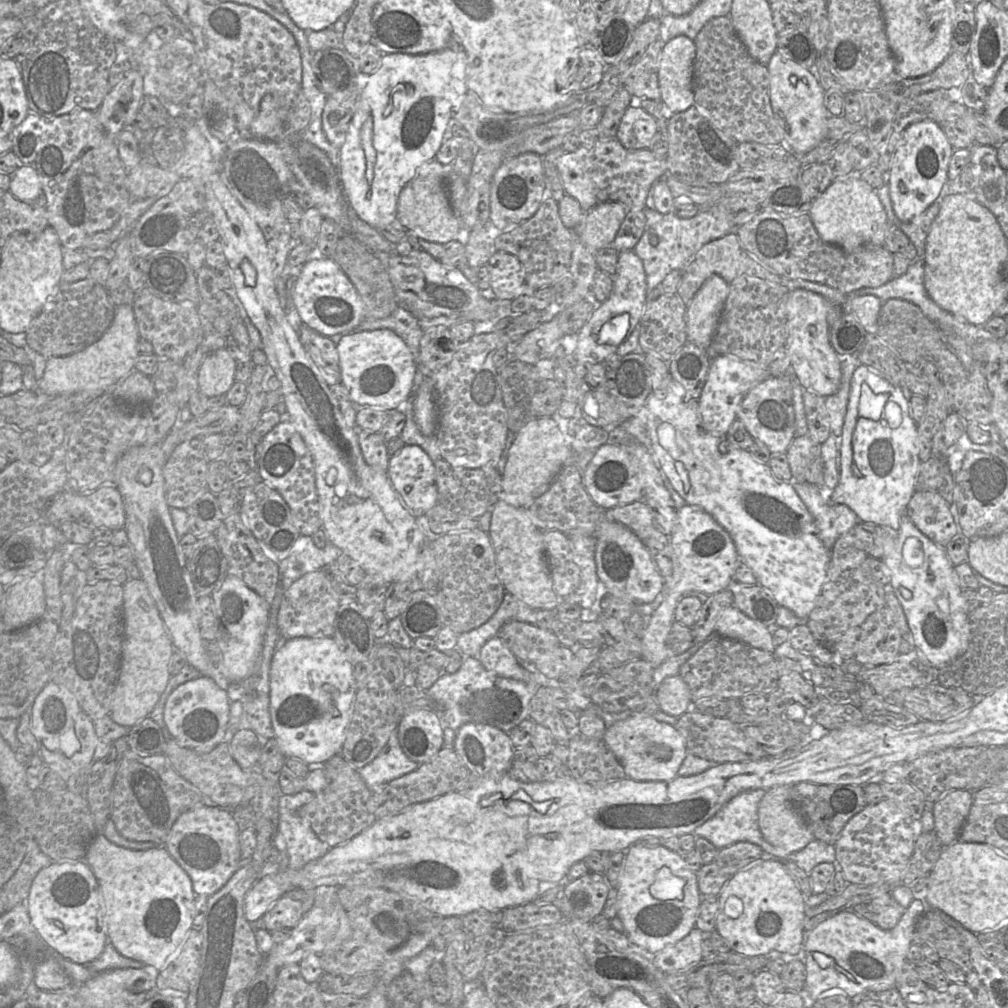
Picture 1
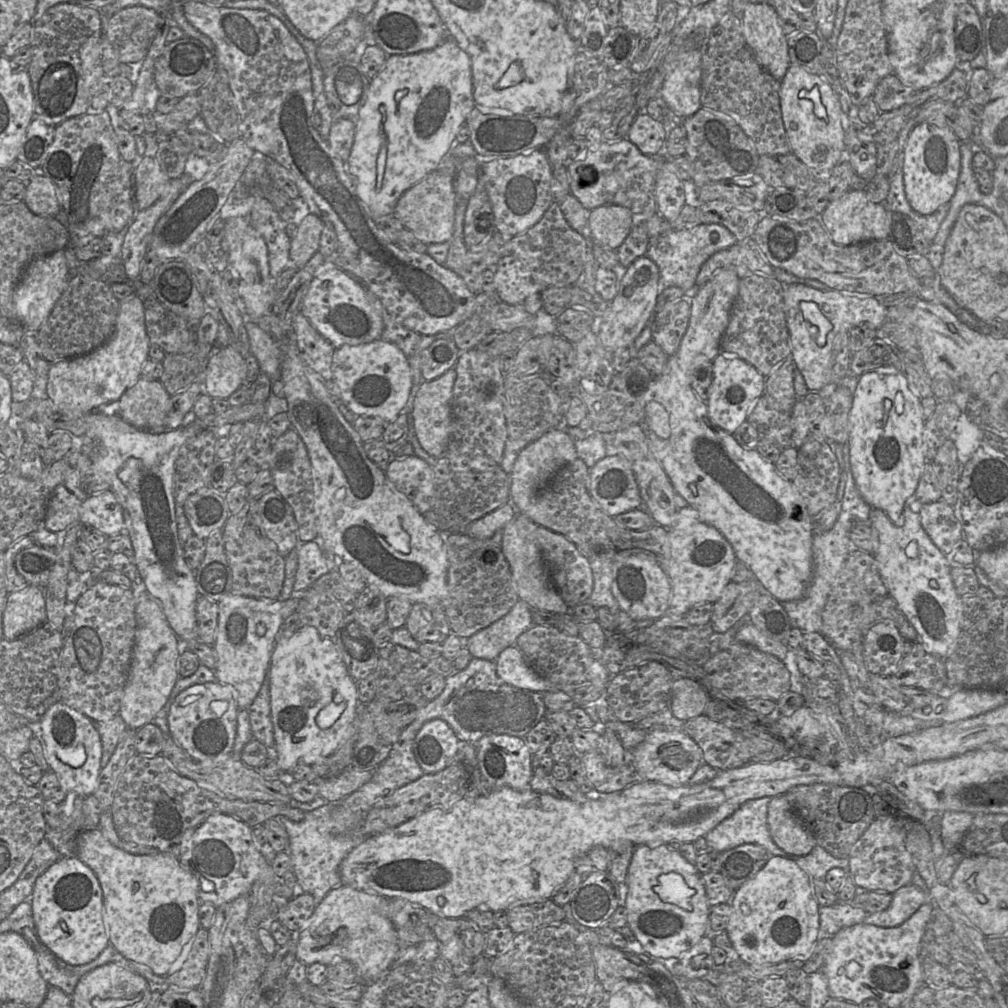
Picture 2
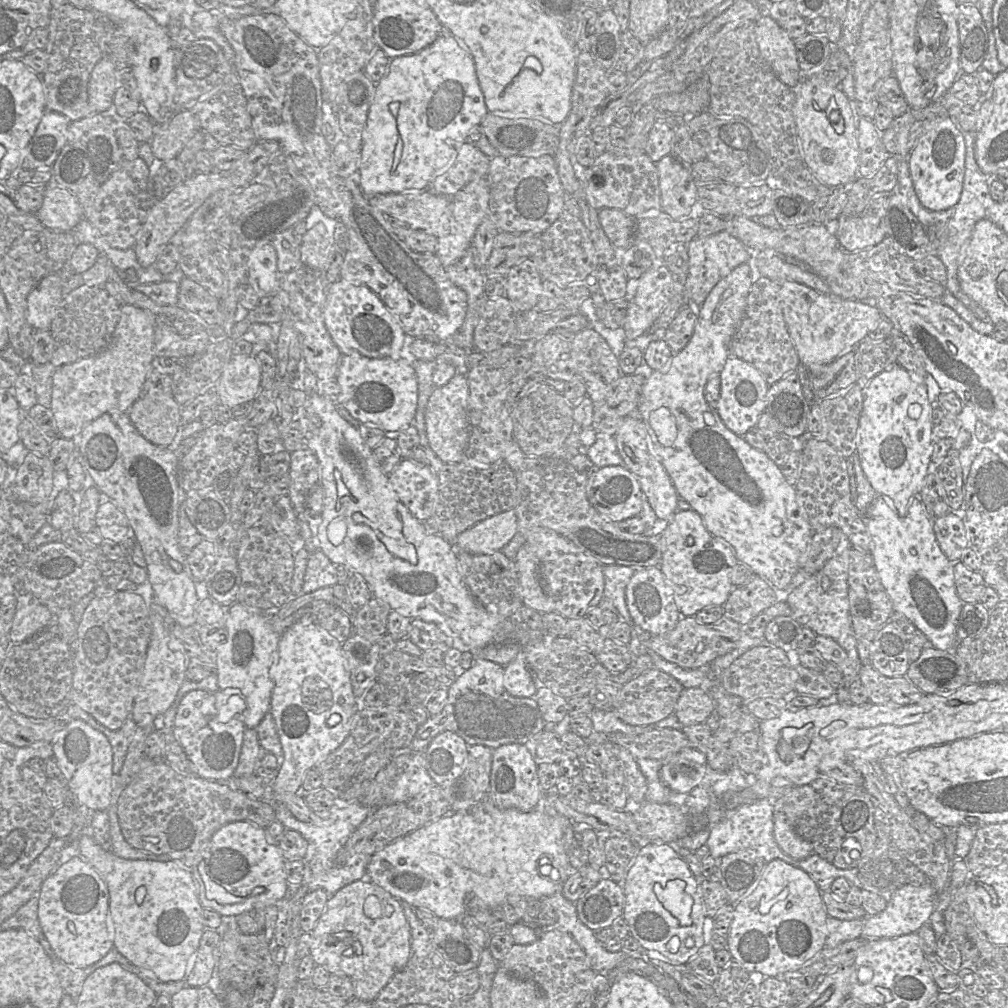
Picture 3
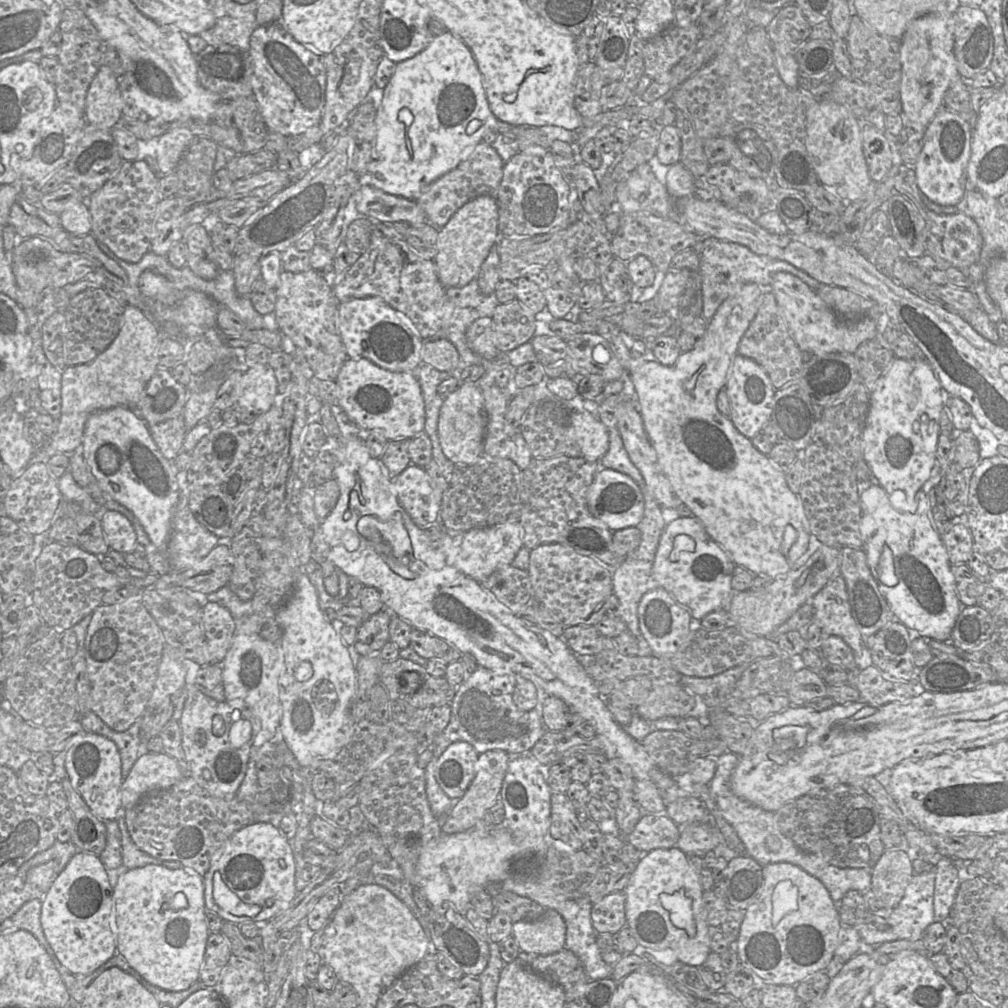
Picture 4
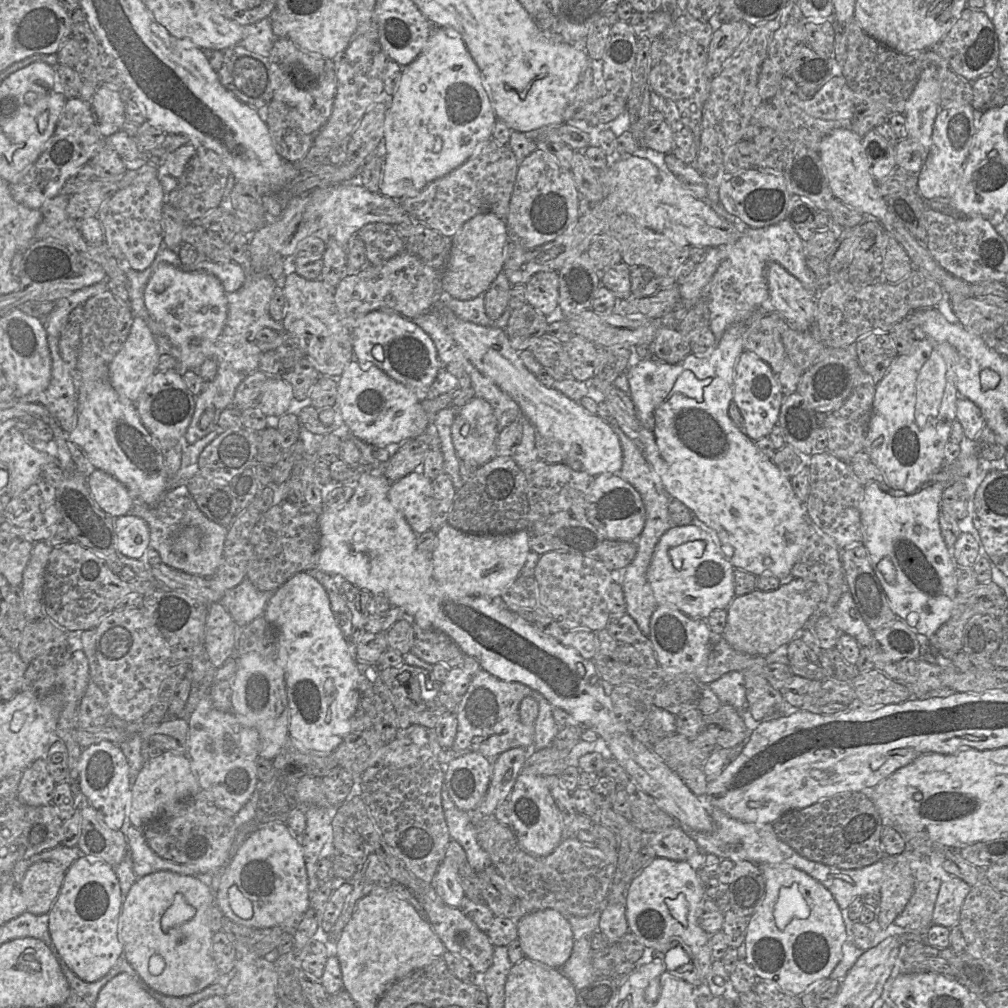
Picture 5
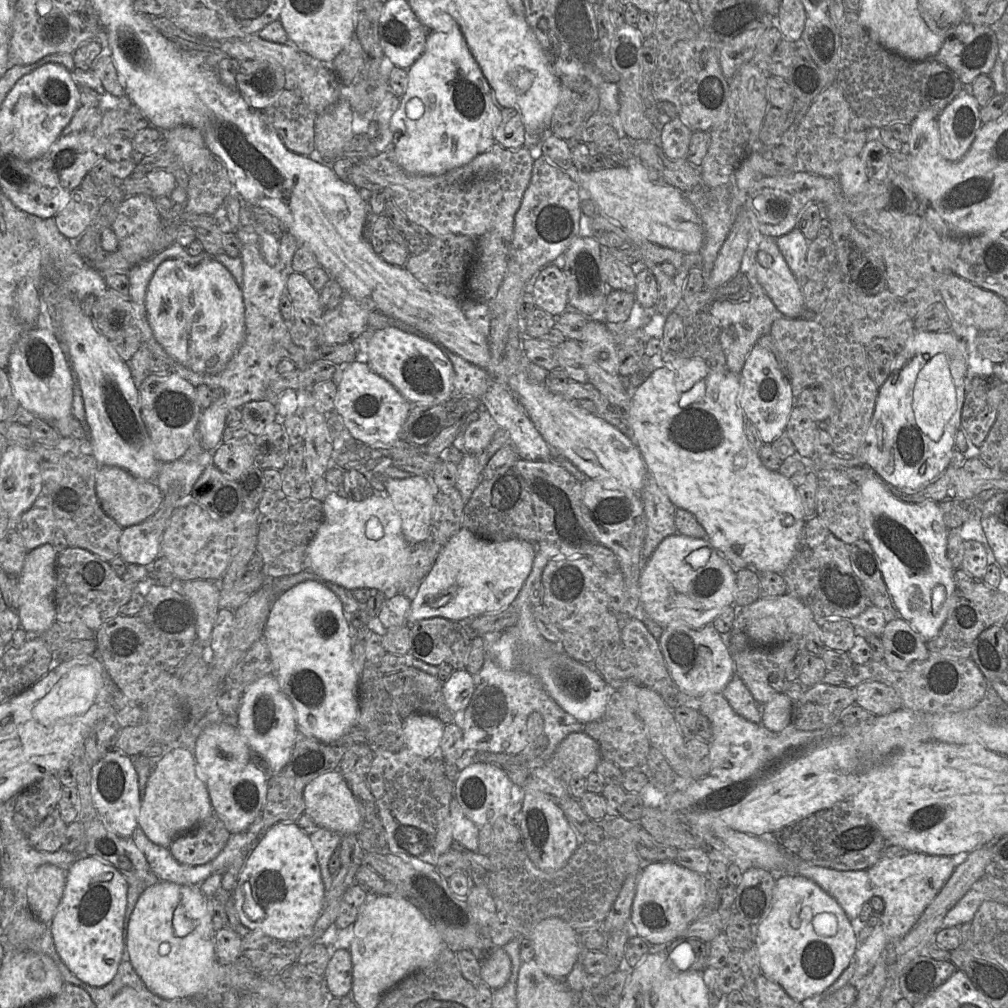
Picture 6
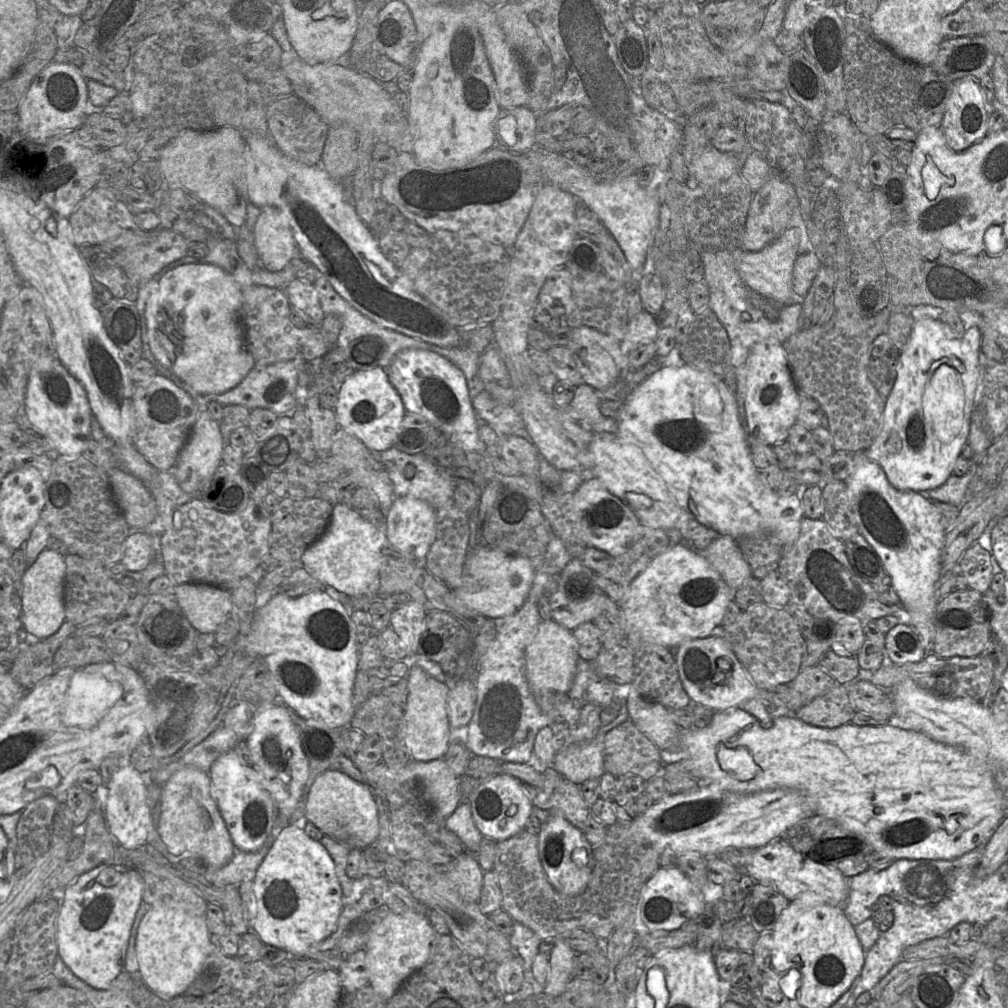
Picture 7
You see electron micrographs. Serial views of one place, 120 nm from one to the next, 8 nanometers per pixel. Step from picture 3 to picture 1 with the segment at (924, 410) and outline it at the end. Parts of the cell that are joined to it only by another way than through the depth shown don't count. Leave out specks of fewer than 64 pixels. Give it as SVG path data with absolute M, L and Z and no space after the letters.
M861 364L853 373L840 437L839 481L832 490L831 502L848 506L861 522L898 529L900 517L916 490L916 475L921 462L917 423L909 414L909 394L905 388L892 385L875 372L878 371Z

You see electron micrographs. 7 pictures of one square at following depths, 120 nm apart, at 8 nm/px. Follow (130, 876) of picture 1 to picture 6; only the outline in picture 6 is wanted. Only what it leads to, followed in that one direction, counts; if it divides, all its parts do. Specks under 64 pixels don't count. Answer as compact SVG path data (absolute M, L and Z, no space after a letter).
M160 880L140 895L130 916L126 948L145 986L167 1000L199 998L218 986L215 934L208 898L199 886Z

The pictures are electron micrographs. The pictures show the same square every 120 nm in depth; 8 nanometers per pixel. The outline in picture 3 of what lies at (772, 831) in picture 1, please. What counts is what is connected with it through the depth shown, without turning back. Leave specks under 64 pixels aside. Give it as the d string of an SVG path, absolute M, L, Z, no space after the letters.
M776 811L774 837L781 850L796 860L805 859L814 853L812 844L794 830L783 813L776 813Z

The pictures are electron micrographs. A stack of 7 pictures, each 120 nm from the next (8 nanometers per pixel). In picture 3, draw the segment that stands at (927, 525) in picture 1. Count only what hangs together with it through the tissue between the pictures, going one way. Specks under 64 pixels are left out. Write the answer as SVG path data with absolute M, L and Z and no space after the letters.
M953 512L933 520L933 530L940 549L951 563L959 562L964 550L970 546L963 521Z

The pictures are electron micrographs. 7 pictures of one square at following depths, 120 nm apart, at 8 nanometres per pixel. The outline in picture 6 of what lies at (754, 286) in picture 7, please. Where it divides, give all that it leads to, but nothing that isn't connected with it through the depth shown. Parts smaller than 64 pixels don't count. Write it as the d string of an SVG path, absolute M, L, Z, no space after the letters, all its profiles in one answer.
M764 236L756 254L756 275L776 309L789 319L800 318L805 309L801 286L782 255L775 237Z

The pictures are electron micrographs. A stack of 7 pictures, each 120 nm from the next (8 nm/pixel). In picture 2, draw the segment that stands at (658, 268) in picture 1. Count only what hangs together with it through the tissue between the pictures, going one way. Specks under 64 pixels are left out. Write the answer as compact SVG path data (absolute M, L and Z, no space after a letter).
M697 224L691 228L670 230L650 238L646 256L653 260L660 272L659 294L665 288L677 286L686 293L696 289L696 279L702 265L716 252L730 248L739 241L721 224Z

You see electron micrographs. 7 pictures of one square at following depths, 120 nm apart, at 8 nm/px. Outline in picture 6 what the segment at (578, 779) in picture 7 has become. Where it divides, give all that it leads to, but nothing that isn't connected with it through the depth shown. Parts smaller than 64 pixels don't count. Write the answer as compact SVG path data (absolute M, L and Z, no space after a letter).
M584 732L568 735L555 750L556 757L572 776L587 778L602 759L599 741Z

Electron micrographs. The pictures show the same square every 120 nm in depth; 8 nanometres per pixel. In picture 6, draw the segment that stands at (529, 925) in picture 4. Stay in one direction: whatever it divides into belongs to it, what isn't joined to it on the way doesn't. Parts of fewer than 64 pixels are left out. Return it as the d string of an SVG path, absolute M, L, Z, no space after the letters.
M551 917L539 922L531 935L524 938L531 940L535 950L534 960L540 969L551 978L564 981L573 969L580 953L578 931L564 920Z

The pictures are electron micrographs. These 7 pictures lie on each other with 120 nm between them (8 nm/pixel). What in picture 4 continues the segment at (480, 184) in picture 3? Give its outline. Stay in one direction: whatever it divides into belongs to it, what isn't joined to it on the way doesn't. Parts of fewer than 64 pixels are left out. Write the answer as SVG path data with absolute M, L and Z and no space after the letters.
M484 194L477 196L461 206L449 219L439 228L436 255L434 263L439 280L445 288L463 287L477 278L478 272L491 248L497 244L500 237L498 229L498 205L492 195Z

